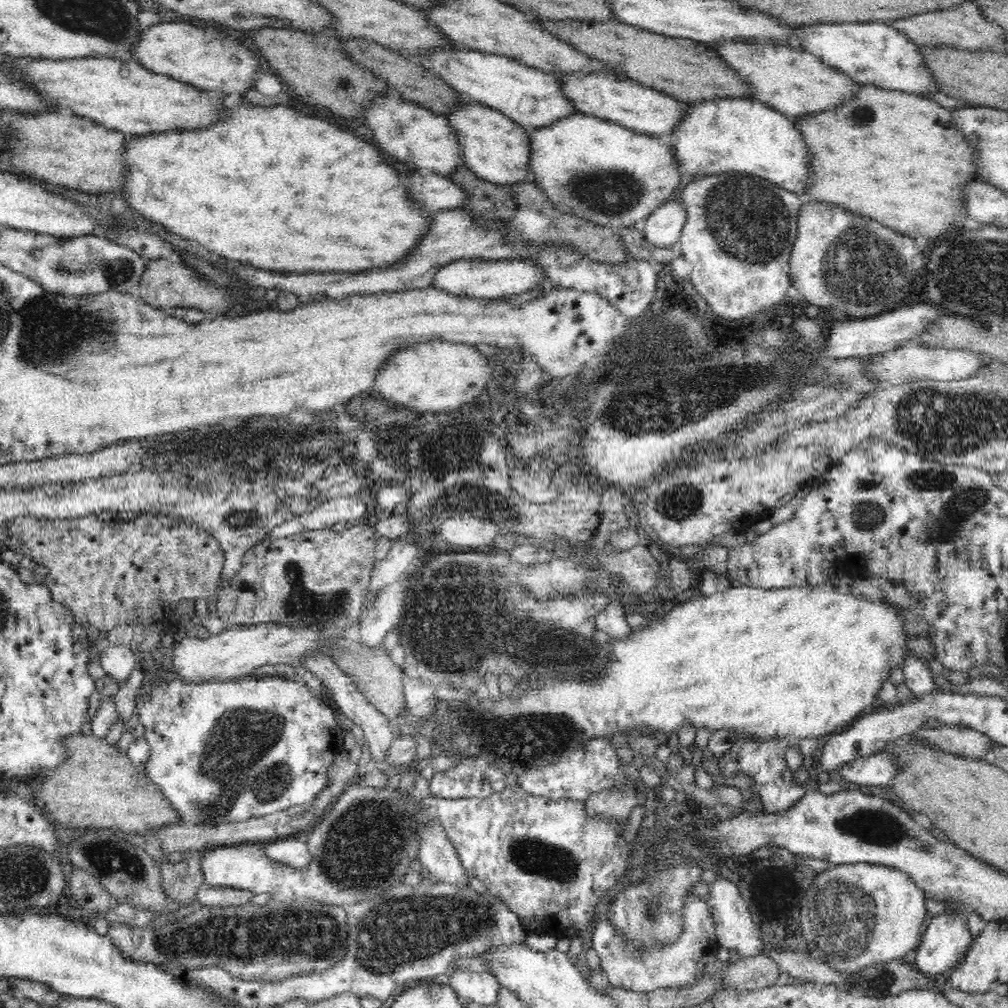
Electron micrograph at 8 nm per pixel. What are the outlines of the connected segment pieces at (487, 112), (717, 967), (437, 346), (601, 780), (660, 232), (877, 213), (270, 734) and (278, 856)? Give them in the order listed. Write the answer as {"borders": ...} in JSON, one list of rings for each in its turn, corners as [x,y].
{"borders":[[[[474,102],[448,113],[450,124],[460,136],[462,148],[465,149],[465,166],[473,170],[480,178],[512,186],[516,183],[532,183],[536,179],[533,171],[533,141],[530,132],[525,132],[509,116],[494,110],[485,104]]],[[[693,890],[686,892],[684,900],[682,900],[682,928],[674,940],[656,941],[655,944],[646,947],[646,945],[636,945],[632,937],[628,937],[628,933],[621,932],[617,925],[611,924],[605,920],[595,924],[594,933],[591,937],[593,949],[599,954],[601,964],[600,971],[607,975],[610,985],[635,992],[651,992],[660,988],[675,988],[682,985],[694,985],[698,980],[702,980],[704,976],[710,972],[723,971],[728,962],[721,962],[716,954],[719,944],[716,940],[714,923],[710,914],[710,907],[700,898],[698,893]]],[[[432,340],[428,344],[418,343],[417,346],[406,348],[402,352],[398,352],[398,356],[394,356],[394,360],[390,360],[390,368],[382,368],[382,372],[375,380],[373,394],[379,394],[384,399],[393,400],[404,407],[410,406],[412,410],[422,410],[421,414],[432,416],[438,413],[450,413],[448,410],[452,408],[461,408],[462,404],[476,400],[484,390],[486,384],[492,379],[492,375],[498,372],[492,372],[488,359],[475,347],[460,343],[447,343],[446,341]]],[[[593,739],[554,763],[524,769],[518,774],[517,784],[534,796],[548,796],[552,800],[563,797],[569,797],[569,800],[586,800],[591,794],[611,787],[624,789],[627,782],[625,774],[621,772],[622,766],[616,750],[610,746],[609,739]]],[[[676,199],[658,207],[635,227],[644,233],[646,241],[658,247],[671,248],[678,245],[686,222],[687,210],[681,199]]],[[[860,85],[857,98],[849,103],[822,114],[794,118],[814,152],[811,198],[840,204],[914,238],[938,238],[952,228],[958,228],[956,216],[966,216],[962,188],[968,180],[978,178],[981,163],[978,161],[980,148],[958,127],[956,110],[944,108],[922,95]]],[[[160,658],[159,663],[160,674],[162,674],[160,686],[152,688],[152,680],[148,678],[146,684],[141,689],[138,688],[136,692],[136,712],[138,712],[140,719],[138,732],[144,736],[151,749],[149,760],[144,765],[149,778],[161,788],[165,797],[181,813],[181,816],[184,816],[184,824],[222,824],[224,822],[240,822],[240,820],[248,820],[254,816],[266,816],[266,814],[272,814],[278,810],[307,804],[314,800],[323,788],[326,788],[328,770],[330,770],[336,754],[344,750],[346,732],[336,722],[336,708],[330,708],[320,700],[320,697],[313,696],[310,693],[310,688],[302,679],[293,681],[278,675],[255,676],[250,673],[242,677],[230,678],[230,680],[221,680],[221,678],[214,676],[212,680],[193,682],[193,680],[189,680],[189,677],[181,676],[181,673],[174,671],[174,669],[168,672],[166,668],[162,668],[162,658]]],[[[294,838],[278,840],[265,846],[266,855],[295,869],[307,869],[312,860],[308,844]]]]}

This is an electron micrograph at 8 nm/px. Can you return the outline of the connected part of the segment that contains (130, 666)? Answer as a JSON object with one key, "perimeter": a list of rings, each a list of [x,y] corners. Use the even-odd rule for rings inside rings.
{"perimeter":[[[107,644],[100,650],[101,666],[106,676],[111,676],[119,682],[125,682],[134,670],[138,659],[131,648],[131,644]]]}

